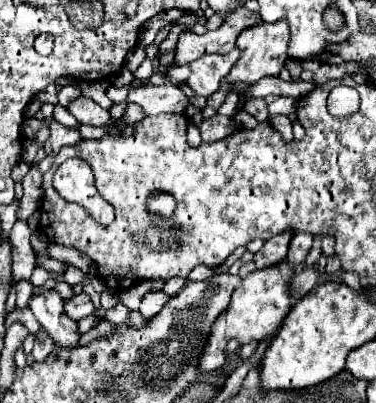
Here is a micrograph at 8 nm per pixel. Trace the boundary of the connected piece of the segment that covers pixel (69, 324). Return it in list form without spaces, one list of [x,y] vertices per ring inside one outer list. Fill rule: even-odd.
[[[43,290],[39,294],[33,294],[29,300],[29,308],[33,310],[41,328],[45,332],[49,332],[49,336],[55,342],[59,342],[65,348],[77,346],[77,340],[79,340],[77,324],[75,324],[75,320],[65,316],[63,298],[59,292]]]

